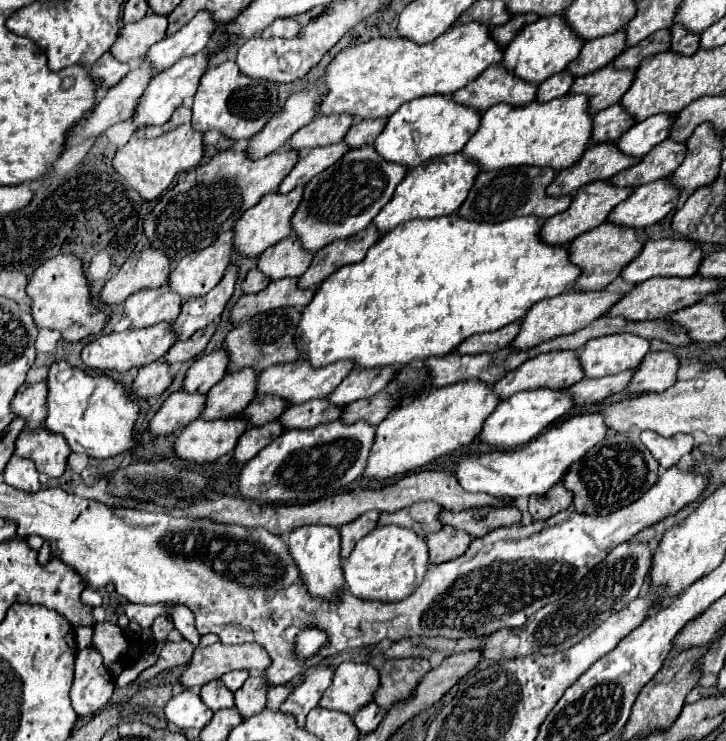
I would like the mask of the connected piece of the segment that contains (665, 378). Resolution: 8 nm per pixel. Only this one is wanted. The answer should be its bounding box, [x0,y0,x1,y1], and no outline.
[624,352,678,394]

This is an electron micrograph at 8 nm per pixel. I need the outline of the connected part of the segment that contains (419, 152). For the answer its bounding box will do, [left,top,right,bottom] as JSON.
[374,96,480,170]

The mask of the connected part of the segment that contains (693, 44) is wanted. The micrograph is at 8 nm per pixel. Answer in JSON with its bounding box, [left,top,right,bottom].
[670,26,698,56]

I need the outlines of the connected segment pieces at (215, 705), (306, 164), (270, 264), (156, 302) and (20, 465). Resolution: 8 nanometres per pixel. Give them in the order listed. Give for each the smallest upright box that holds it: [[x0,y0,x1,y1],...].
[[200,680,234,712],[278,142,348,194],[258,236,312,280],[124,284,182,328],[4,456,40,492]]

